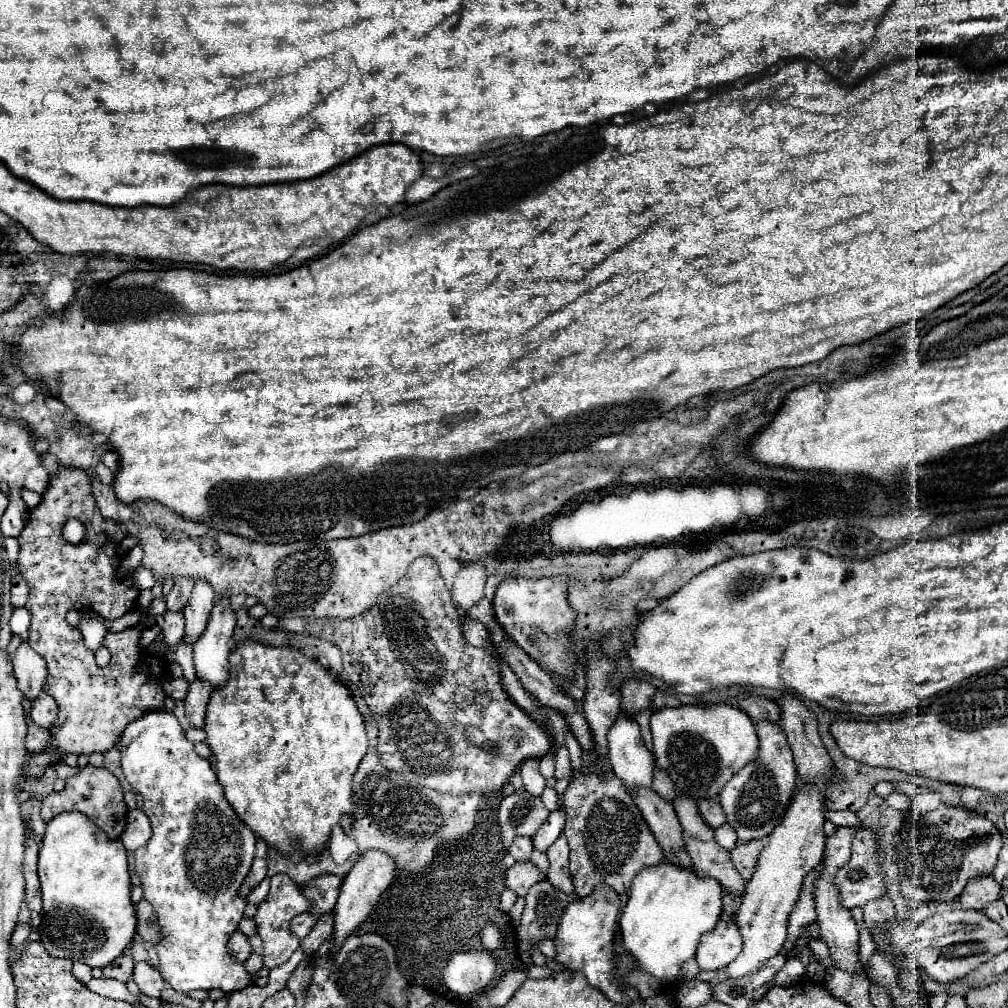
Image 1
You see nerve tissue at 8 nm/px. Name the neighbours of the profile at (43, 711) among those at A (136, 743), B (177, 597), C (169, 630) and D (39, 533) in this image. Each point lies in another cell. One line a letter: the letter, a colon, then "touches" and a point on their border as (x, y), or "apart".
A: apart
B: apart
C: apart
D: touches (55, 702)

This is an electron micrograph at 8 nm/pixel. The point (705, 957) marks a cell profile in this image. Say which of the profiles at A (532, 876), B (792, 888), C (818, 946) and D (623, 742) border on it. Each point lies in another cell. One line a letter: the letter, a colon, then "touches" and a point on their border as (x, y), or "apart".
A: apart
B: touches (742, 941)
C: apart
D: apart

